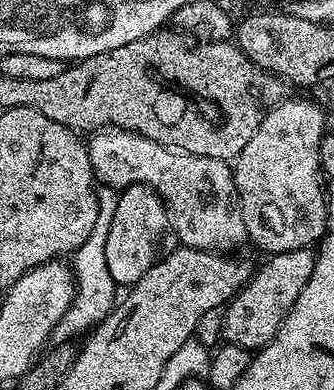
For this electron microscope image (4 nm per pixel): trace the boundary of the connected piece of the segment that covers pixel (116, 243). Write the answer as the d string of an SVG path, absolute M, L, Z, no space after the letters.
M145 183L121 188L116 213L112 213L112 225L104 245L104 257L108 273L115 285L133 285L166 255L179 246L178 234L170 226L170 212L162 198Z

